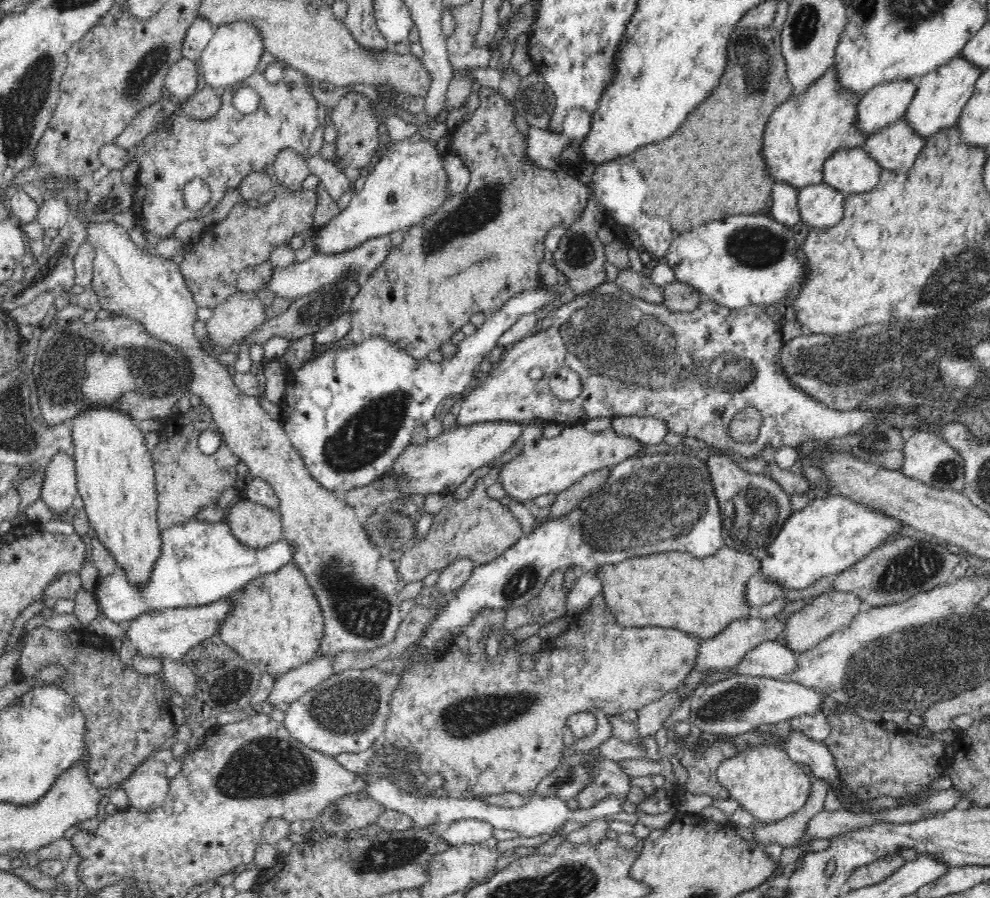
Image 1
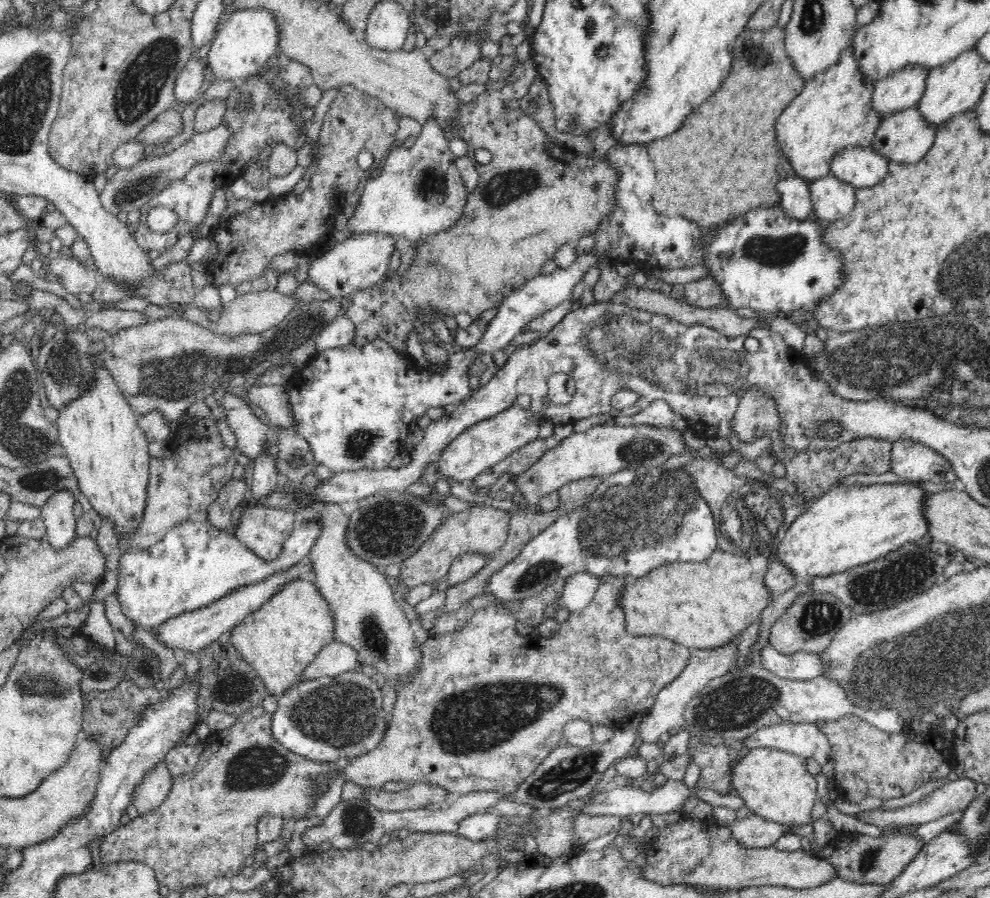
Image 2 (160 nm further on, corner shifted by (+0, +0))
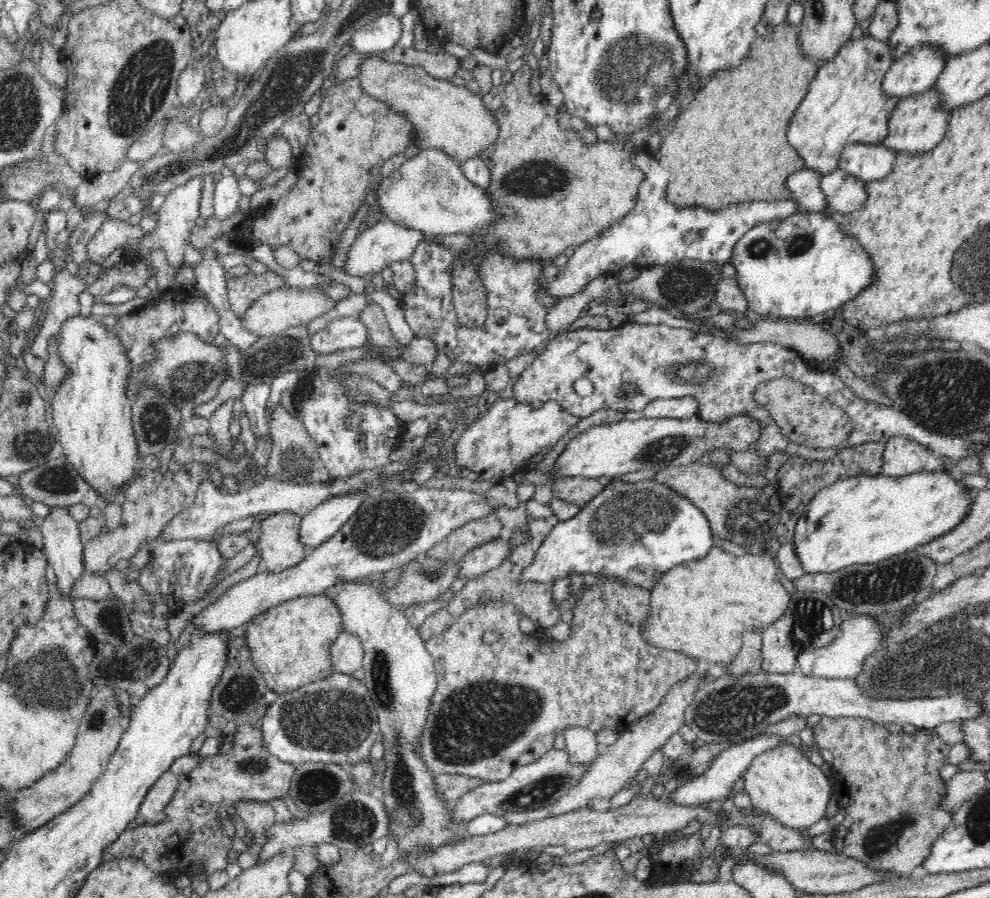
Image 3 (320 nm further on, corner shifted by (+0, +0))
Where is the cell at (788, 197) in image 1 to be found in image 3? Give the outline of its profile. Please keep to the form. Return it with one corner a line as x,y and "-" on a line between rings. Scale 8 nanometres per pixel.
805,167
787,178
788,191
794,202
797,202
798,210
822,212
829,206
824,192
820,189
822,177
818,172

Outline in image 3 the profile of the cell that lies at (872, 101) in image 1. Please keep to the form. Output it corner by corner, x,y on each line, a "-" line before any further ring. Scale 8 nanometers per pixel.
916,45
893,61
882,80
884,93
902,100
934,87
948,58
932,45

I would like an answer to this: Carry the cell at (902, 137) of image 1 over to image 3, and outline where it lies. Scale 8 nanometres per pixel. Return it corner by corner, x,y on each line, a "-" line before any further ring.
936,89
910,95
900,100
892,110
892,116
888,118
888,134
881,144
894,149
897,154
921,156
926,151
931,151
944,138
950,115
950,111
942,107

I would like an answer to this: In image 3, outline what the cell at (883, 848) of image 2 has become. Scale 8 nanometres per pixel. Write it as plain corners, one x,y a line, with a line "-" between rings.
824,715
813,727
813,736
816,747
826,748
834,758
827,769
835,780
834,796
839,808
845,812
845,819
832,831
835,852
855,858
878,871
892,871
900,877
912,874
917,866
922,866
924,858
928,858
932,842
952,822
954,812
942,809
947,787
940,778
940,768
947,764
950,746
934,729
892,734
886,727
862,717
831,718

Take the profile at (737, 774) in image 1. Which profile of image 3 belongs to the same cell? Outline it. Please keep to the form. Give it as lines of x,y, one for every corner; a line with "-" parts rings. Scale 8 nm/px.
780,743
756,756
744,774
745,789
752,805
772,815
784,826
800,829
816,824
826,816
834,792
828,780
828,769
814,765
808,756
791,743

